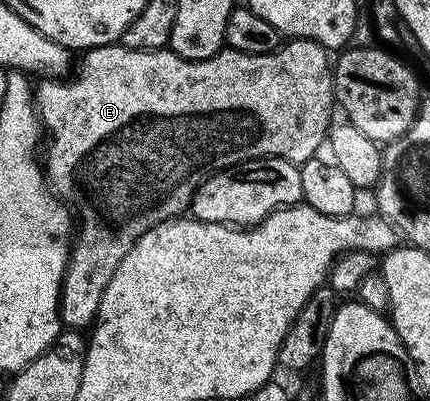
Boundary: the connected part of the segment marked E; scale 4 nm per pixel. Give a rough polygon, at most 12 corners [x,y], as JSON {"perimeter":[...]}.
{"perimeter":[[90,47],[35,106],[61,321],[205,179],[322,150],[331,55]]}

